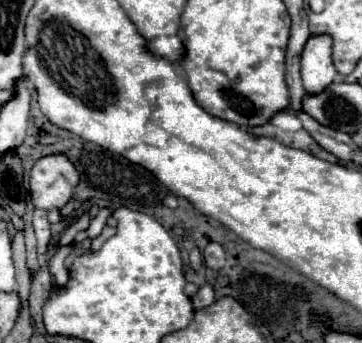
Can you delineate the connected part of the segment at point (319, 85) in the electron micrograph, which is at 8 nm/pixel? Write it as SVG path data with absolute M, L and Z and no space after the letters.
M314 34L308 38L302 50L302 82L308 94L322 92L336 78L332 64L332 36Z

